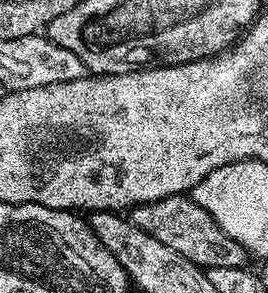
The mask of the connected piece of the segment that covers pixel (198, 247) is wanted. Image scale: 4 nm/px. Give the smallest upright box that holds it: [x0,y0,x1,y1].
[129,194,249,269]

